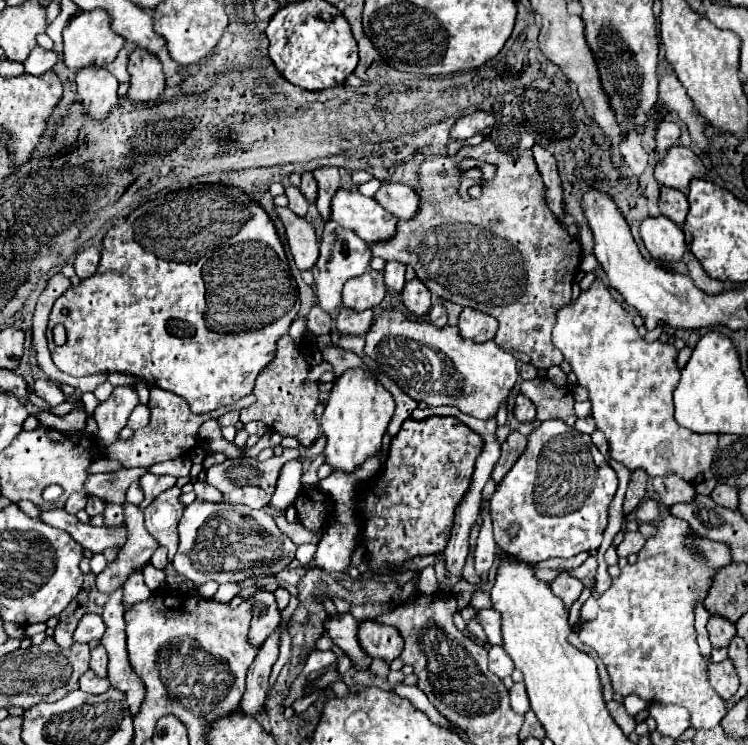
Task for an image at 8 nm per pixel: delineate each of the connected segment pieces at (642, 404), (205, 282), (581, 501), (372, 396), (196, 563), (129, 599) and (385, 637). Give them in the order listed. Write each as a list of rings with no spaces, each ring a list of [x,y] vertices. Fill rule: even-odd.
[[[600,279],[592,283],[590,291],[580,293],[576,303],[562,307],[562,311],[556,317],[552,337],[554,345],[564,353],[564,359],[570,361],[578,377],[578,385],[590,391],[592,417],[596,419],[596,427],[606,433],[612,459],[630,467],[630,471],[644,469],[650,477],[676,473],[682,479],[692,481],[698,473],[710,471],[712,457],[718,447],[718,435],[688,431],[686,427],[680,427],[674,419],[672,393],[680,381],[680,369],[676,365],[676,347],[666,345],[662,341],[646,343],[638,335],[632,323],[632,315],[612,299],[610,289]]]
[[[224,183],[190,185],[182,191],[168,193],[164,197],[146,201],[144,205],[136,207],[124,219],[122,225],[114,225],[112,229],[106,231],[106,235],[102,239],[102,259],[100,259],[96,273],[98,275],[94,275],[94,277],[82,279],[80,285],[72,285],[66,293],[62,293],[56,299],[56,303],[52,307],[50,323],[48,323],[48,347],[52,353],[54,365],[60,371],[74,375],[74,377],[84,377],[84,375],[94,375],[94,373],[126,373],[126,375],[142,377],[148,381],[148,385],[156,385],[178,397],[184,397],[188,401],[192,413],[208,413],[208,411],[230,405],[230,403],[250,395],[258,373],[274,359],[276,341],[288,331],[288,327],[292,325],[292,321],[300,309],[298,287],[296,287],[296,281],[292,279],[288,257],[286,257],[284,245],[280,241],[280,235],[274,227],[274,221],[242,189],[228,187]],[[62,309],[70,309],[70,311],[64,315]],[[56,323],[62,323],[68,333],[68,341],[62,347],[56,347],[52,341],[52,327]]]
[[[548,419],[530,433],[524,455],[490,497],[496,545],[500,551],[528,563],[550,557],[568,559],[582,551],[596,551],[608,525],[608,507],[616,487],[616,473],[590,435],[568,427],[562,419]],[[512,523],[520,525],[516,539],[506,535]]]
[[[364,369],[346,371],[338,381],[334,381],[330,399],[320,419],[320,429],[326,437],[326,447],[322,453],[332,471],[352,473],[366,459],[380,453],[382,437],[388,429],[388,423],[392,421],[394,409],[394,397],[382,387],[382,383],[372,373]]]
[[[194,501],[186,507],[178,531],[180,545],[172,565],[194,585],[206,581],[240,583],[258,575],[278,575],[296,555],[296,545],[276,527],[266,509]]]
[[[140,565],[140,567],[128,577],[128,581],[124,583],[124,605],[126,605],[126,607],[132,607],[132,603],[144,601],[144,599],[148,599],[148,595],[150,595],[150,589],[146,587],[144,577],[142,577],[142,569],[144,569],[144,565]]]
[[[378,621],[360,623],[358,641],[372,659],[384,659],[386,663],[400,657],[404,649],[404,641],[400,633],[396,631],[396,627],[382,625]]]

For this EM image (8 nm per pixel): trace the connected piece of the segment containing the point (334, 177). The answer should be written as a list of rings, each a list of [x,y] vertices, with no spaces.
[[[322,167],[314,171],[316,181],[318,181],[318,199],[316,199],[316,207],[322,215],[322,219],[328,223],[330,221],[330,201],[332,195],[340,189],[340,175],[338,169],[332,167]]]

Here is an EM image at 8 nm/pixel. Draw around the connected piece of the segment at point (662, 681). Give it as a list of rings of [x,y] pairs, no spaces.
[[[666,515],[656,523],[656,533],[646,541],[646,547],[638,553],[636,565],[626,565],[610,585],[610,589],[598,599],[600,613],[594,621],[582,625],[580,641],[590,645],[602,663],[606,665],[612,687],[622,697],[638,695],[648,703],[676,703],[690,711],[694,729],[712,729],[726,715],[726,701],[712,691],[708,683],[706,661],[702,659],[696,643],[694,629],[694,607],[702,603],[712,587],[712,579],[716,571],[732,563],[730,547],[720,541],[712,541],[696,535],[690,525],[678,517]]]

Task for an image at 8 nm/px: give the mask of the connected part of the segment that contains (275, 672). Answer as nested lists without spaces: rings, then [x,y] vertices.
[[[282,627],[280,653],[276,663],[272,667],[271,675],[269,677],[268,693],[266,693],[266,699],[270,697],[270,691],[272,691],[272,685],[276,682],[276,679],[282,670],[283,666],[288,662],[291,656],[291,638],[285,627]]]

